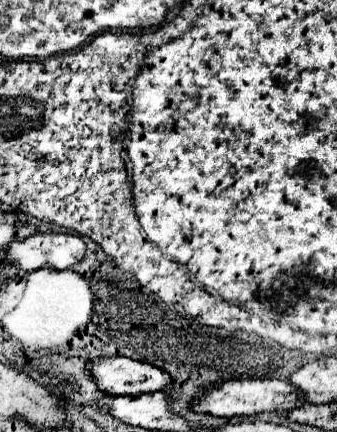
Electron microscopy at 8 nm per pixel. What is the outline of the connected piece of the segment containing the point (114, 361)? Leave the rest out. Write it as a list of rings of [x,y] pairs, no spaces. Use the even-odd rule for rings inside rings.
[[[128,357],[96,359],[90,365],[90,371],[98,389],[110,395],[144,395],[168,391],[174,385],[174,377],[170,373]]]

